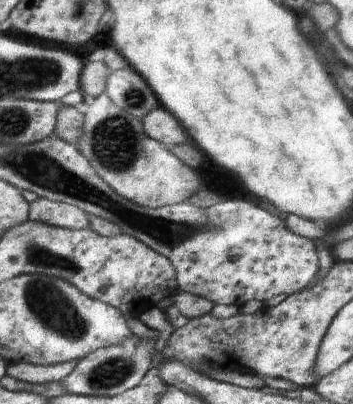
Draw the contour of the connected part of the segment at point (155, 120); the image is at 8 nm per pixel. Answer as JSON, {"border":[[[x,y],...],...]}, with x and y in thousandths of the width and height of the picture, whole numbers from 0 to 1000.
{"border":[[[459,260],[425,272],[399,297],[414,334],[476,366],[533,349],[521,314]]]}

